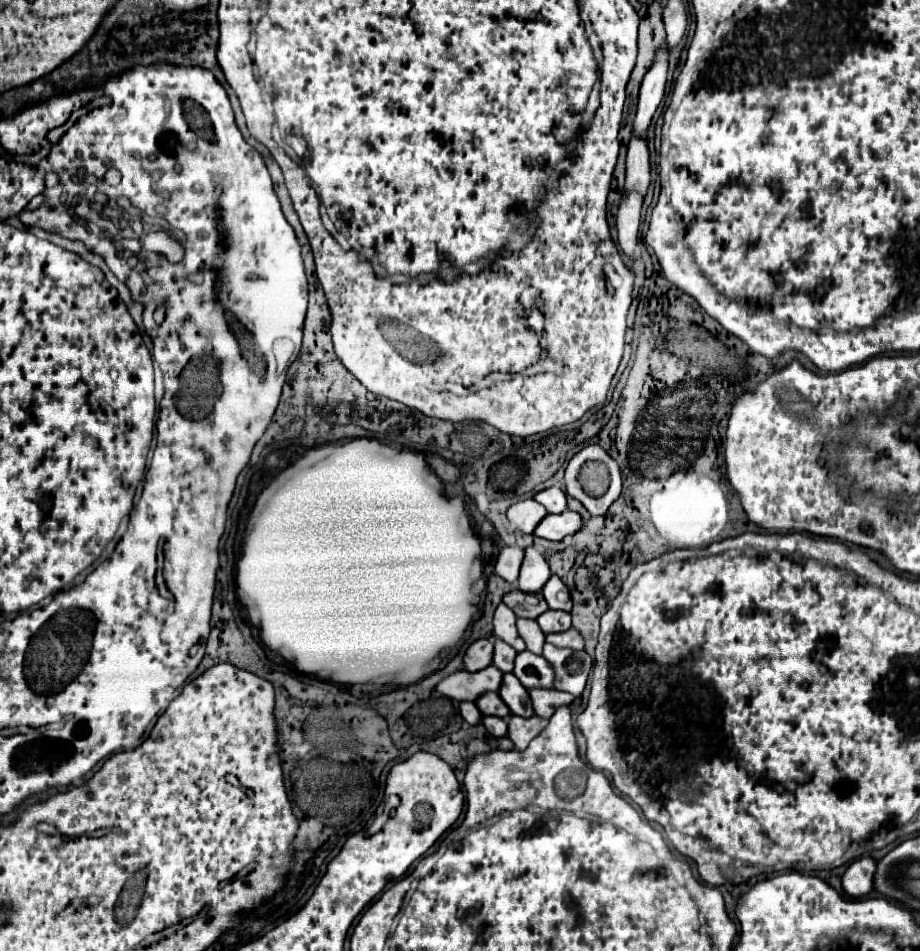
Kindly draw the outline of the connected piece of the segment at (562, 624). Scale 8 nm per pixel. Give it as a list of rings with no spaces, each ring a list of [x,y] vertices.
[[[547,610],[545,614],[541,614],[541,618],[537,618],[537,624],[541,626],[541,630],[545,634],[563,632],[563,630],[571,628],[571,614],[565,614],[559,610]]]

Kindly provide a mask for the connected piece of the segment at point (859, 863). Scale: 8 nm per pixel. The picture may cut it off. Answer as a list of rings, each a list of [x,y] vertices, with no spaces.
[[[859,858],[845,870],[841,878],[841,888],[851,898],[861,898],[871,892],[871,880],[875,872],[875,860],[873,858]]]

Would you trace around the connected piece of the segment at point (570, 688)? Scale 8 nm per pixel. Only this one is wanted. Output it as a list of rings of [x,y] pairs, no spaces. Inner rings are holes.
[[[545,644],[541,656],[553,666],[557,674],[553,688],[569,692],[573,696],[581,696],[587,676],[593,668],[593,658],[583,650],[555,648],[553,644]]]

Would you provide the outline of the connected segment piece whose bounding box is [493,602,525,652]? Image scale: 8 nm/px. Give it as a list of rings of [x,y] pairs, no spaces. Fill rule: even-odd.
[[[503,602],[497,606],[495,616],[493,616],[493,634],[501,640],[505,640],[509,646],[513,646],[517,652],[525,650],[525,642],[521,640],[521,636],[517,634],[517,626],[515,626],[517,616],[513,614],[513,610],[509,610]]]

